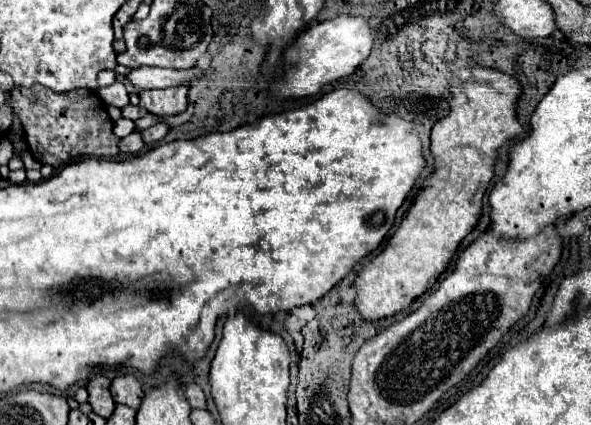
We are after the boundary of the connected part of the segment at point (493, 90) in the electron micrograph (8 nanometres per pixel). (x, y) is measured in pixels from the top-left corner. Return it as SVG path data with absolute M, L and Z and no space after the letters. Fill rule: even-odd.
M475 64L451 70L449 86L449 114L437 120L431 130L435 174L427 180L383 252L365 264L353 282L357 288L353 304L365 320L389 318L401 312L447 270L459 242L475 228L481 216L483 196L493 180L499 148L523 134L517 120L521 84L515 76Z

